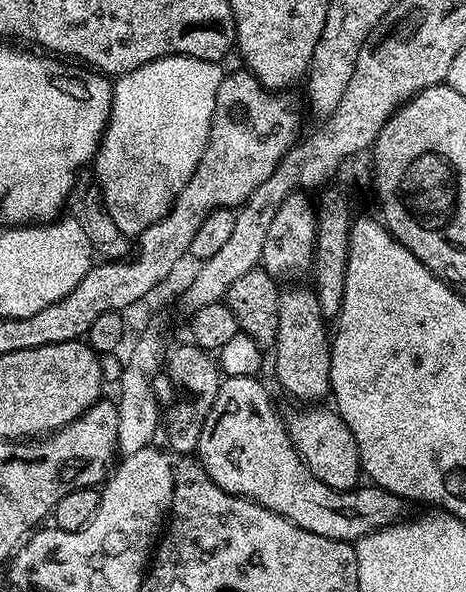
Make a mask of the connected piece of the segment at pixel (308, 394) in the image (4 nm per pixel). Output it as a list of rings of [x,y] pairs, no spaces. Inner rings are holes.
[[[311,288],[287,289],[281,292],[278,299],[278,335],[274,352],[270,361],[276,364],[276,381],[292,397],[297,397],[300,403],[316,403],[319,397],[327,398],[330,393],[330,359],[332,347],[330,344],[330,329],[326,326],[326,319],[318,307],[318,299]]]

